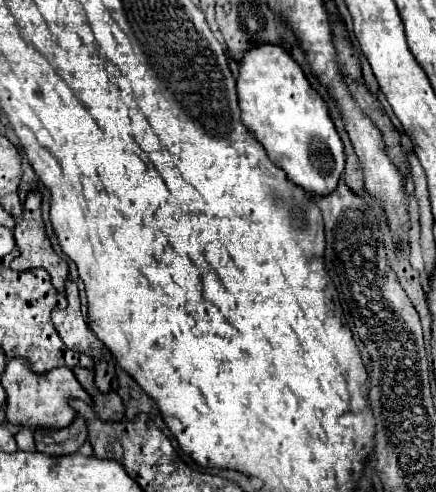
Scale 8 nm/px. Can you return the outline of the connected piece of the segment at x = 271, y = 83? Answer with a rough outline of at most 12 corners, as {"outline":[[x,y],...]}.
{"outline":[[281,45],[239,63],[245,127],[295,185],[337,187],[343,143]]}

